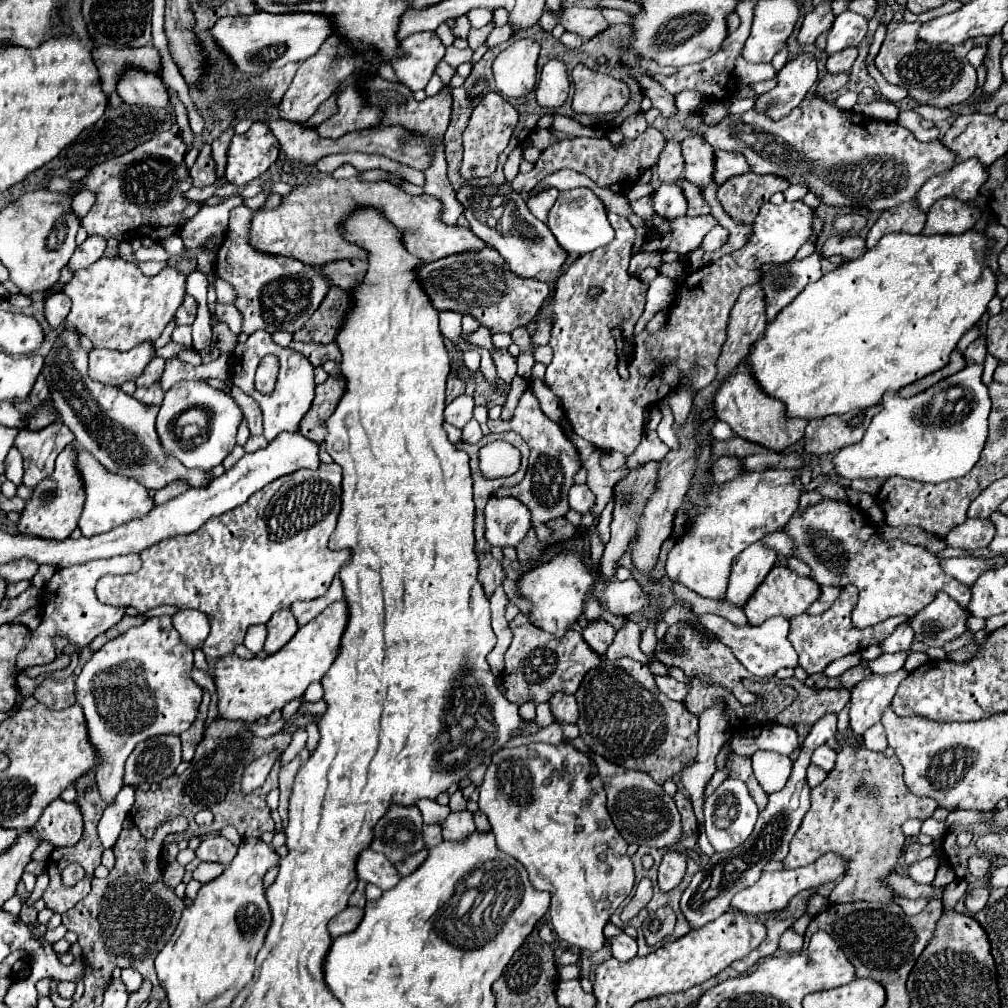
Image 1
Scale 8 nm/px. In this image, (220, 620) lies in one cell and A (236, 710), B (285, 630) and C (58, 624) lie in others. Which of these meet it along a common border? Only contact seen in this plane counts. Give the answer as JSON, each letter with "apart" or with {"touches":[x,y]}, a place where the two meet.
{"A":{"touches":[225,654]},"B":{"touches":[275,612]},"C":{"touches":[115,575]}}

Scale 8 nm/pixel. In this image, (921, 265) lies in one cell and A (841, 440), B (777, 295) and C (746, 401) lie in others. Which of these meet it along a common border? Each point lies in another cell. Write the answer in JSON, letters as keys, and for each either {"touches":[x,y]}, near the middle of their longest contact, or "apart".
{"A":{"touches":[844,412]},"B":{"touches":[796,297]},"C":{"touches":[772,396]}}

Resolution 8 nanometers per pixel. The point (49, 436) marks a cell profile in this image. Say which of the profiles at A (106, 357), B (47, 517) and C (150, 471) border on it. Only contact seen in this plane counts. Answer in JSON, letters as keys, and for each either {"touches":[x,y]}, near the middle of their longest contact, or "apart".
{"A":"apart","B":{"touches":[54,464]},"C":{"touches":[68,427]}}

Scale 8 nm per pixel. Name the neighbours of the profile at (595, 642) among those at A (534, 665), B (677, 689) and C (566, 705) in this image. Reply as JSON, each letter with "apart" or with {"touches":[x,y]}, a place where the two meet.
{"A":{"touches":[590,646]},"B":"apart","C":"apart"}

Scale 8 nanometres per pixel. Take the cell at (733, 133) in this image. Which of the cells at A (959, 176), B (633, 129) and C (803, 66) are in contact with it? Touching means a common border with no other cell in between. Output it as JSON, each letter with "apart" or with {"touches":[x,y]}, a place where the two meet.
{"A":{"touches":[933,176]},"B":"apart","C":{"touches":[785,115]}}

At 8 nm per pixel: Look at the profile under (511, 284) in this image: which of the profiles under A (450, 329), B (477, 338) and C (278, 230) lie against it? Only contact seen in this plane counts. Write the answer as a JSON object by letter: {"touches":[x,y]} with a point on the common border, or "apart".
{"A":{"touches":[452,310]},"B":{"touches":[486,328]},"C":{"touches":[455,254]}}

